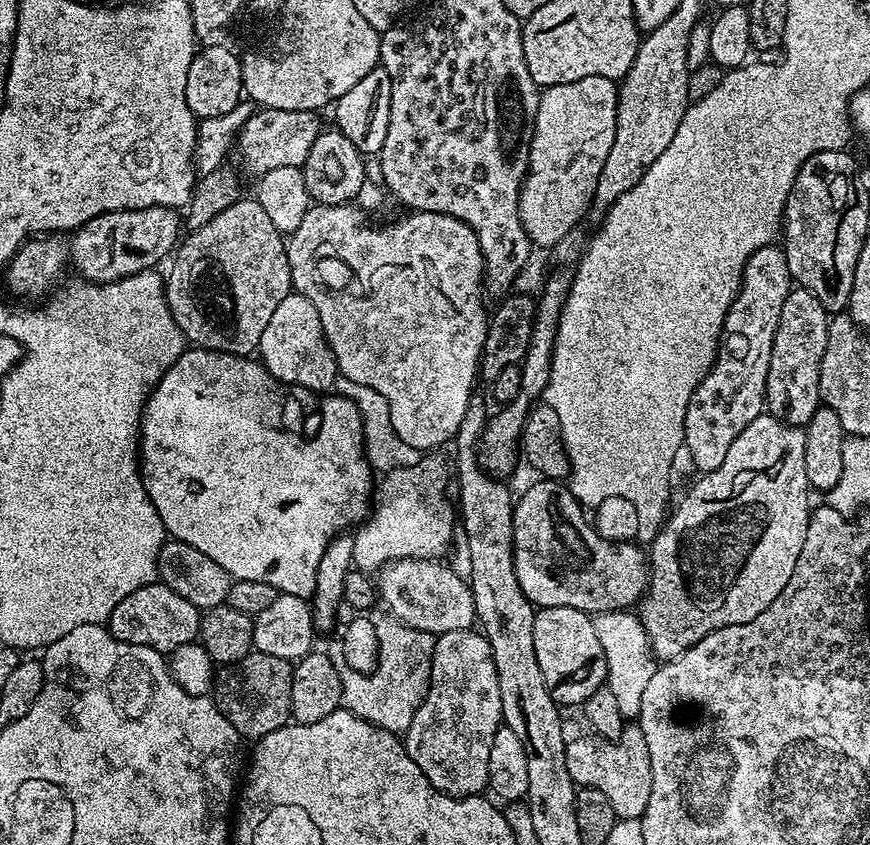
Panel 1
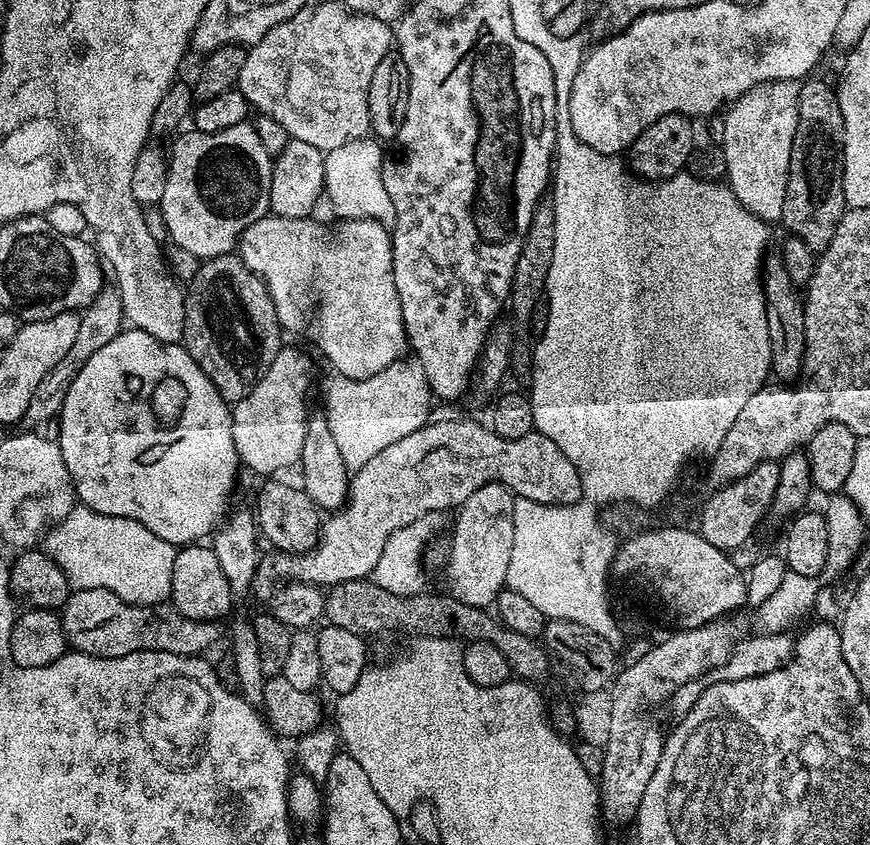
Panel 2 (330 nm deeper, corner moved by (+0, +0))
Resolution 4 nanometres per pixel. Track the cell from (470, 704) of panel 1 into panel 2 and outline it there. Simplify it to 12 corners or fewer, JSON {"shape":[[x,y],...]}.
{"shape":[[505,484],[478,486],[455,513],[448,588],[482,609],[514,550]]}

